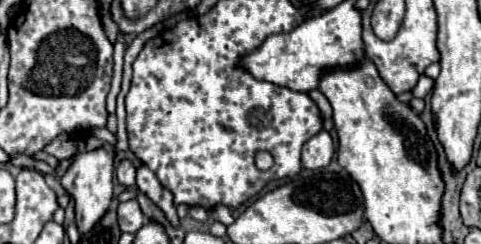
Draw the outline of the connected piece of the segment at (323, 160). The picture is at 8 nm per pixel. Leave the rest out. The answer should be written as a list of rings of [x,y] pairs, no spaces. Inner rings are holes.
[[[319,132],[315,134],[311,140],[305,142],[303,146],[303,168],[307,170],[317,170],[317,168],[325,168],[329,166],[331,158],[333,158],[335,150],[333,150],[333,140],[329,136],[329,132]]]

